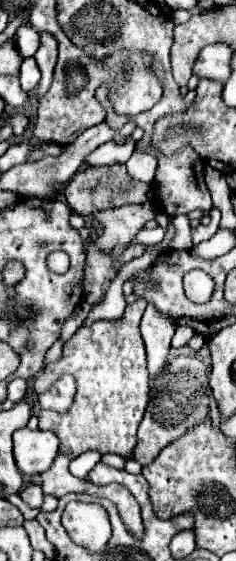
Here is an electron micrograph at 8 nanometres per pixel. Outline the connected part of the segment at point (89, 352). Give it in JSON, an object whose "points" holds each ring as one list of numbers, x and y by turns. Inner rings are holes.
{"points":[[136,299,124,311,120,323,96,321,90,327,80,327,72,339,64,343,62,357,48,363,36,377,34,389,42,393,48,389,48,381,58,379,62,373,72,373,78,385,76,399,66,413,40,412,40,430,50,430,58,435,60,449,48,471,42,473,42,489,46,495,62,497,70,491,82,493,92,485,84,485,68,471,68,463,86,453,116,453,130,457,136,445,136,429,144,417,150,401,150,385,146,371,146,351,140,337,140,319,146,309,144,299]]}

